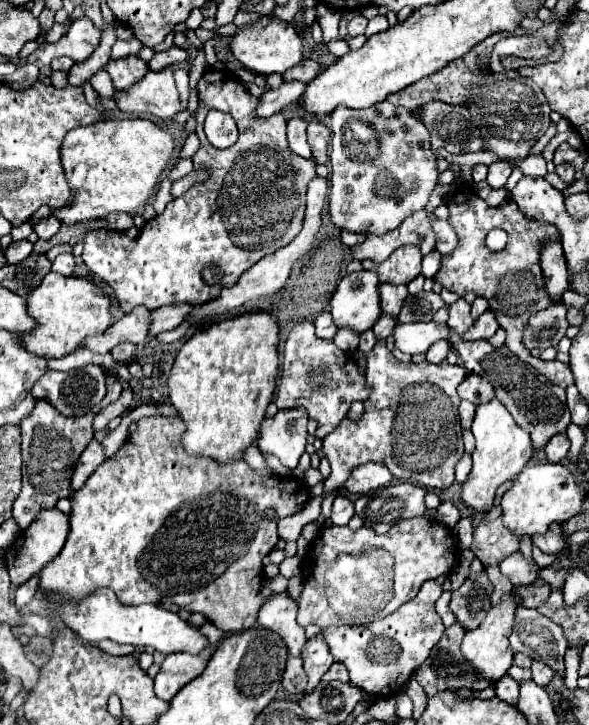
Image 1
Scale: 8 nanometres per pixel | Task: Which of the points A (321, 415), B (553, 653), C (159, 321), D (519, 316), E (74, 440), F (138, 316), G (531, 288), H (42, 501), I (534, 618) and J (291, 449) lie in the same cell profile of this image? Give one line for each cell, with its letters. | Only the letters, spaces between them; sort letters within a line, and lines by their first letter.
A
B I
C
D G
E H
F
J

